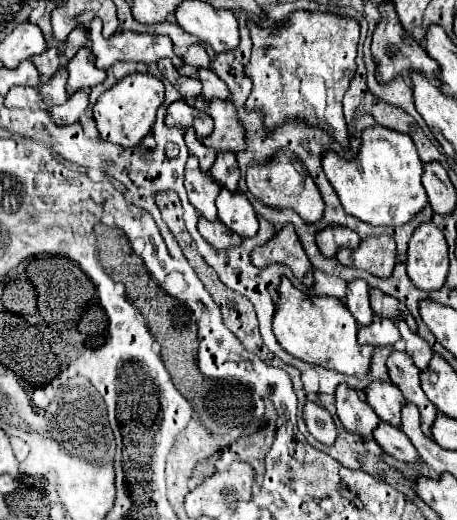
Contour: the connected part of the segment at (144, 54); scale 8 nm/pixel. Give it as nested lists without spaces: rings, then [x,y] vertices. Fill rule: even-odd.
[[[93,20],[89,26],[91,50],[97,58],[97,68],[107,70],[115,62],[157,62],[169,58],[175,68],[183,66],[183,60],[173,54],[173,44],[167,36],[117,32],[111,38],[103,38],[101,20]]]

